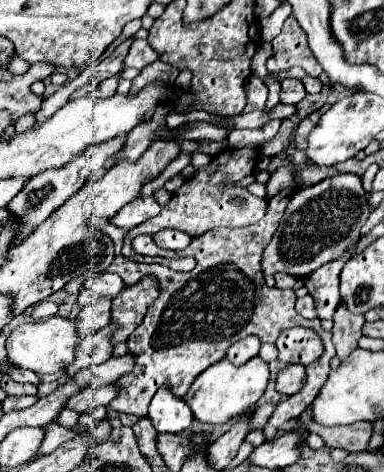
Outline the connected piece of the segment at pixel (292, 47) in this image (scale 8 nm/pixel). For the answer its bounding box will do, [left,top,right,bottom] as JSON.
[266,16,322,76]

